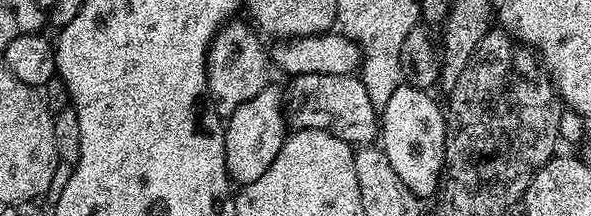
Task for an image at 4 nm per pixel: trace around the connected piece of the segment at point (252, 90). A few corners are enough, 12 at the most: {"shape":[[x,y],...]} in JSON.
{"shape":[[234,18],[205,59],[207,96],[229,117],[271,82],[254,25]]}

